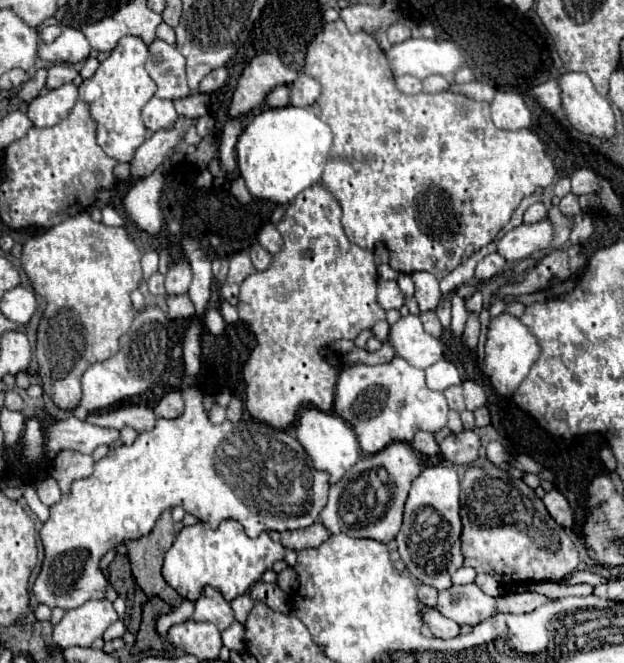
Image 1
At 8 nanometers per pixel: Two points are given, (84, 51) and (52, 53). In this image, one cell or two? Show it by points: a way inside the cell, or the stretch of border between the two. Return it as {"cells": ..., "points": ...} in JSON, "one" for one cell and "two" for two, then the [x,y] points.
{"cells":"one","points":[[66,47]]}

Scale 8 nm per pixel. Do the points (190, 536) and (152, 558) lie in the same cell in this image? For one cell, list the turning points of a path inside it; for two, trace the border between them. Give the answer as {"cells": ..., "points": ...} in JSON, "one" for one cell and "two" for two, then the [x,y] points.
{"cells":"two","points":[[177,531],[174,543],[166,551],[162,575],[166,583],[178,595],[181,595],[183,599]]}

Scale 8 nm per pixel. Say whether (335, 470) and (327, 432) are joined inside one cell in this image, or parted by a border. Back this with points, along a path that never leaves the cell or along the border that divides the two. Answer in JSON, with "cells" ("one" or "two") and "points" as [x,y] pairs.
{"cells":"one","points":[[334,451]]}

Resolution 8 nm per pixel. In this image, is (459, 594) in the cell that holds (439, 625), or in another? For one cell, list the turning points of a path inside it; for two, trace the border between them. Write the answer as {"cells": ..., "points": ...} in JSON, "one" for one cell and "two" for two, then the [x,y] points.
{"cells":"two","points":[[435,608],[440,613],[442,613],[444,617],[452,619],[452,621],[455,621],[459,626],[461,626]]}

